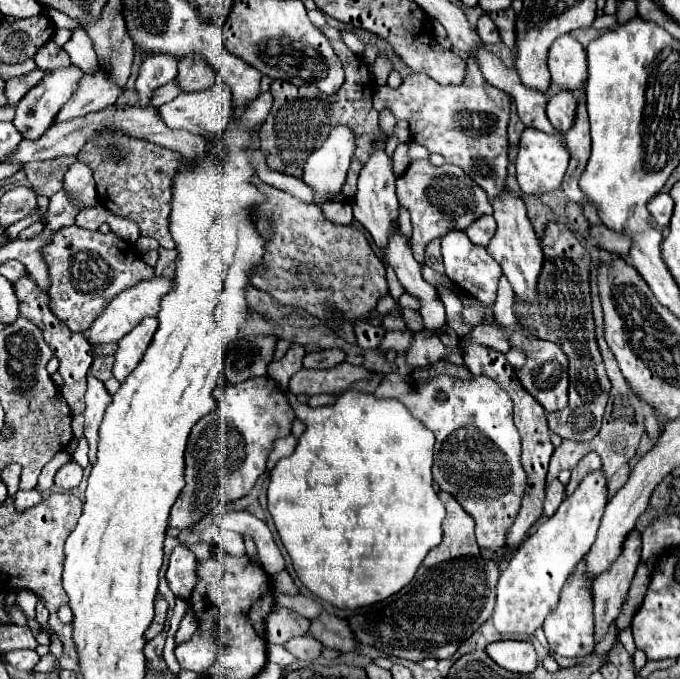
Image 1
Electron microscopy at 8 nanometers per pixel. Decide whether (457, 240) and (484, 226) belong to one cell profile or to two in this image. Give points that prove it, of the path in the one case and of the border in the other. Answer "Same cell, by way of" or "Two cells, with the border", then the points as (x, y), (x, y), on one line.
Two cells, with the border (464, 230), (464, 232), (467, 234), (467, 237), (473, 243), (476, 243), (477, 245), (482, 245), (483, 247), (487, 248)

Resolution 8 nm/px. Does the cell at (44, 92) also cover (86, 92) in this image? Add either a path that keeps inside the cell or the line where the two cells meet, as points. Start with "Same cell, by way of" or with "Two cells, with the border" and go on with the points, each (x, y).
Two cells, with the border (54, 123), (57, 113), (71, 99), (85, 73)

